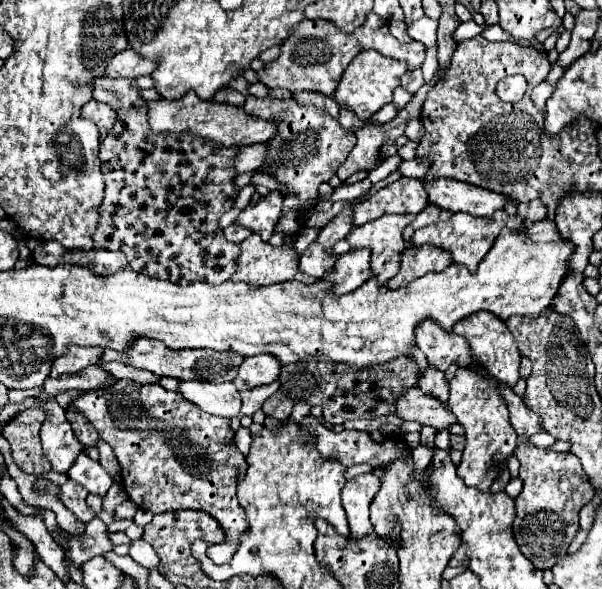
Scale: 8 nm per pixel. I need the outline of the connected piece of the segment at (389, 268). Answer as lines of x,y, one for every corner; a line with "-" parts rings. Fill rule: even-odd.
389,214
351,228
347,234
345,240
351,248
371,250
371,274
377,278
377,284
385,284
397,274
399,256
405,250
403,230
409,222
413,222
413,216
409,214

